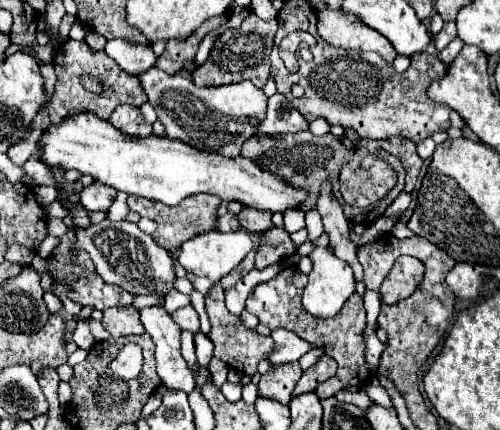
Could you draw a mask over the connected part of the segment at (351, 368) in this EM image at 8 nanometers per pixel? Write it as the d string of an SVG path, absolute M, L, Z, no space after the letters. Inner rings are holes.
M296 265L286 267L272 281L260 283L252 289L252 293L248 295L248 301L246 301L246 311L256 315L260 319L260 323L268 325L270 329L282 327L288 331L296 331L302 339L306 339L314 347L320 347L320 345L326 347L326 355L330 355L338 363L338 373L332 379L324 381L320 387L316 387L316 395L320 399L334 397L340 389L344 389L348 385L364 387L370 373L364 363L364 347L366 345L362 339L362 329L366 327L366 311L362 305L362 297L358 297L354 292L354 295L348 299L348 303L344 303L344 307L340 309L340 313L336 317L320 319L320 317L308 315L308 311L304 311L304 307L300 303L304 283L306 283L306 275Z

